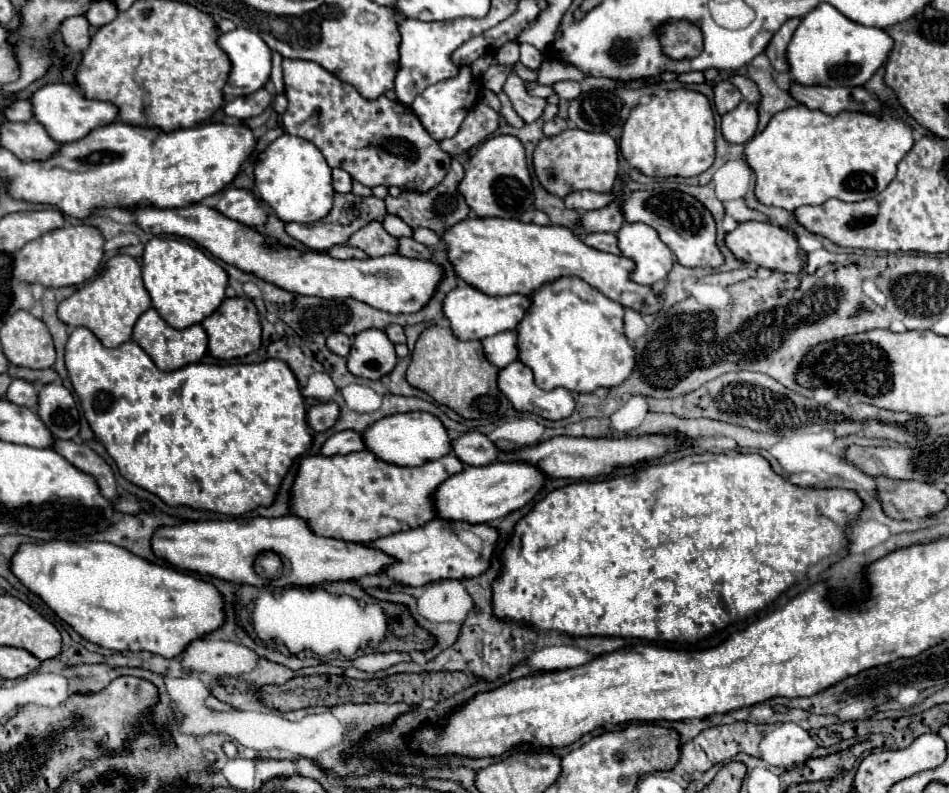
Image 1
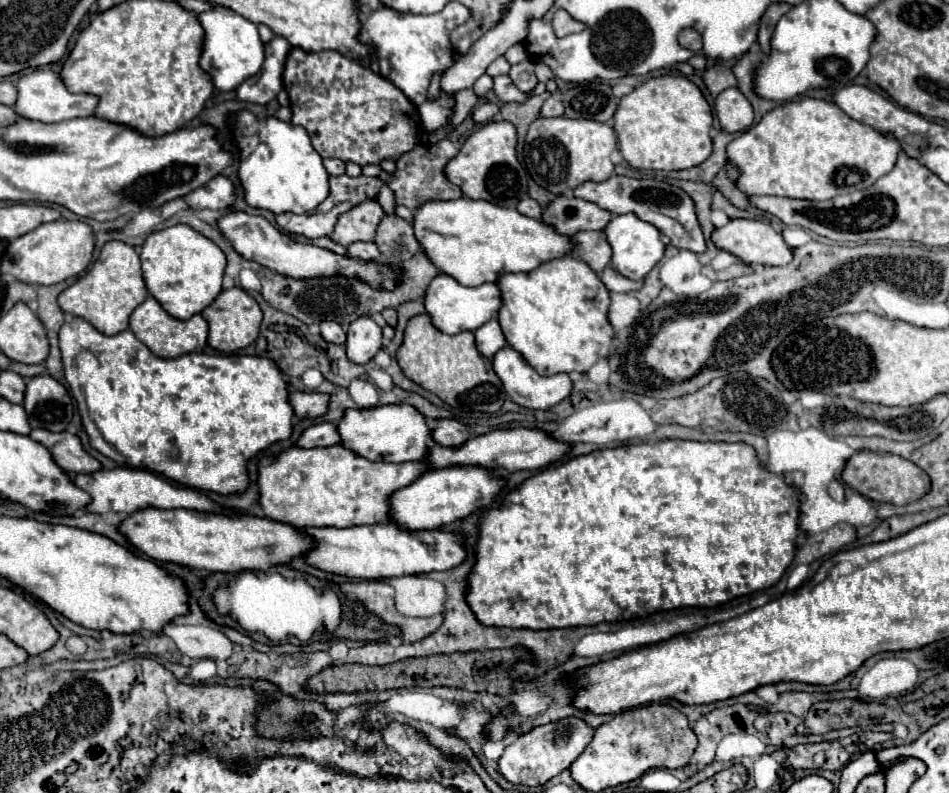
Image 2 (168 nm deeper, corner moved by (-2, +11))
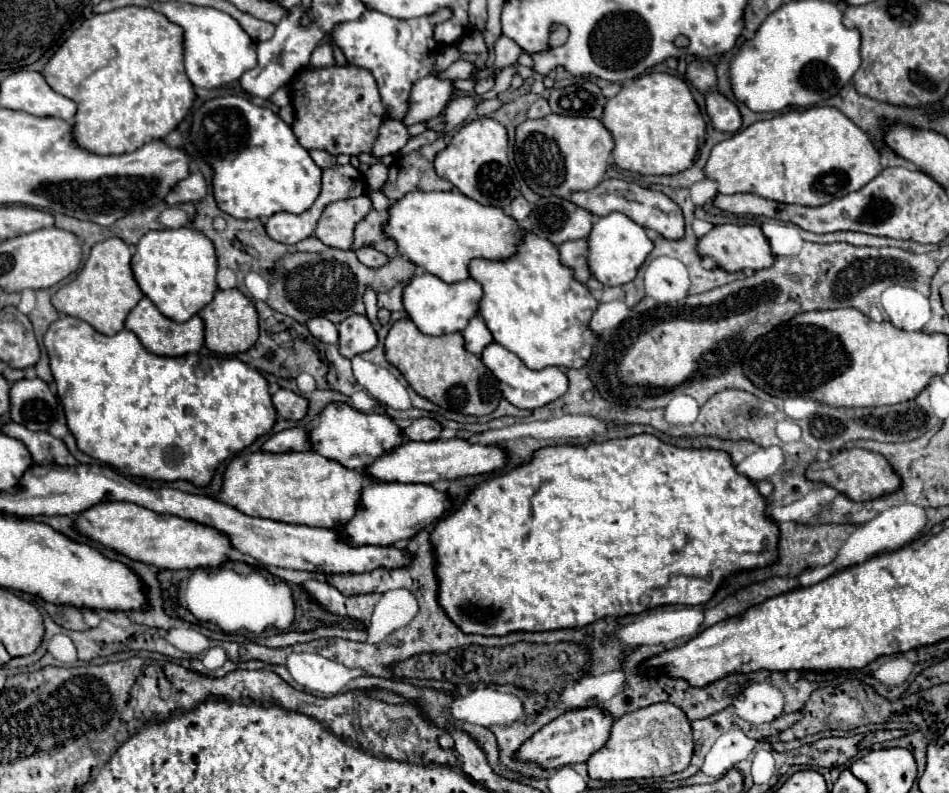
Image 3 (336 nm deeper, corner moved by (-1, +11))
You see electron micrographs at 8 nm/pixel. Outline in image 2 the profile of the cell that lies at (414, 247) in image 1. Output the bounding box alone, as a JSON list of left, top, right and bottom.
[374,214,420,264]

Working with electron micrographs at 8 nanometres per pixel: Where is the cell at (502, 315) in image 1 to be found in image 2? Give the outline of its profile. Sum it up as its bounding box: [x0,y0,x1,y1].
[424,274,502,334]

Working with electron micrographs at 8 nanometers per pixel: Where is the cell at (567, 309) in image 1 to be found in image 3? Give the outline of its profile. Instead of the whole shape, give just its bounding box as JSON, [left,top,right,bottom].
[469,232,601,370]

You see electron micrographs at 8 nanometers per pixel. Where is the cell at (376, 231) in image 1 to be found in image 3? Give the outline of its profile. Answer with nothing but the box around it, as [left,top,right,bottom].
[315,196,371,248]

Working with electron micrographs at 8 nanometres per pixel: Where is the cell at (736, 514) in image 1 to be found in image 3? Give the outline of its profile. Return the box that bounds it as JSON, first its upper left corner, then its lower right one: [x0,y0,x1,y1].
[431,434,779,636]

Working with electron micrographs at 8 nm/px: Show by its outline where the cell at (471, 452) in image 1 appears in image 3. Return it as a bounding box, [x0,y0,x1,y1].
[405,418,443,440]

